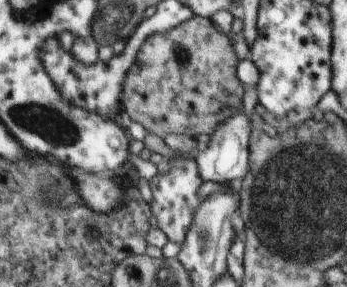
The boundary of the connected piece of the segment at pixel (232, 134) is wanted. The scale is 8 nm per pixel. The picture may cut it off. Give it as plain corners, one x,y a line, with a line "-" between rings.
240,113
235,114
218,126
212,133
212,139
206,145
207,148
203,150
200,147
199,154
195,155
198,172
203,182
214,182
215,184
235,182
236,184
240,184
244,175
250,170
248,164
248,147
253,127
255,126
250,123
250,118

